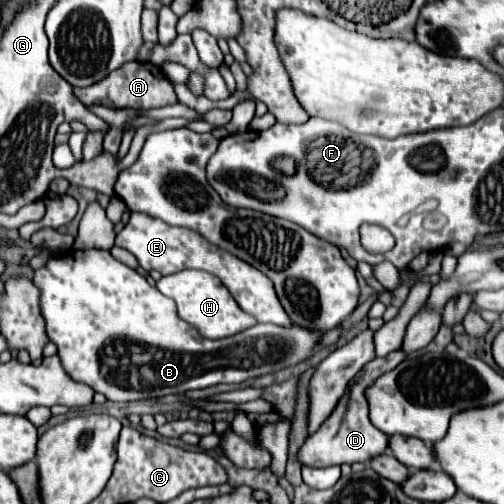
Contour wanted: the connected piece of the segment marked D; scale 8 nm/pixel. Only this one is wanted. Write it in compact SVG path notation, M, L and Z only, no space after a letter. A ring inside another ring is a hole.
M402 350L390 352L386 358L374 358L372 362L368 362L362 372L356 374L354 384L350 388L350 404L348 404L348 412L342 420L342 424L338 428L334 428L332 418L326 420L320 430L316 434L312 434L310 438L306 438L306 442L300 448L300 462L312 468L322 468L322 466L334 466L334 464L354 464L354 462L370 462L372 458L386 454L388 446L390 446L390 438L380 432L368 418L368 400L366 400L366 390L372 386L372 382L376 382L378 376L394 370L394 366L398 366L404 360L406 354L402 354Z

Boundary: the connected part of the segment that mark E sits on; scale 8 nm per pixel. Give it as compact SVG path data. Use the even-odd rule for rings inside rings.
M136 212L130 216L130 224L124 226L122 232L118 232L116 246L132 252L144 270L148 270L148 272L158 270L162 276L180 272L184 268L196 268L196 270L210 272L222 280L222 284L234 296L236 304L244 312L254 316L256 322L260 322L260 324L270 322L270 324L278 324L278 326L286 326L286 328L292 326L288 314L284 312L280 300L276 298L276 292L274 292L270 278L264 276L260 270L252 268L250 264L238 260L230 252L224 252L218 246L212 246L198 232L192 232L188 228L174 228L174 226L164 224L158 218L150 218L146 214Z

